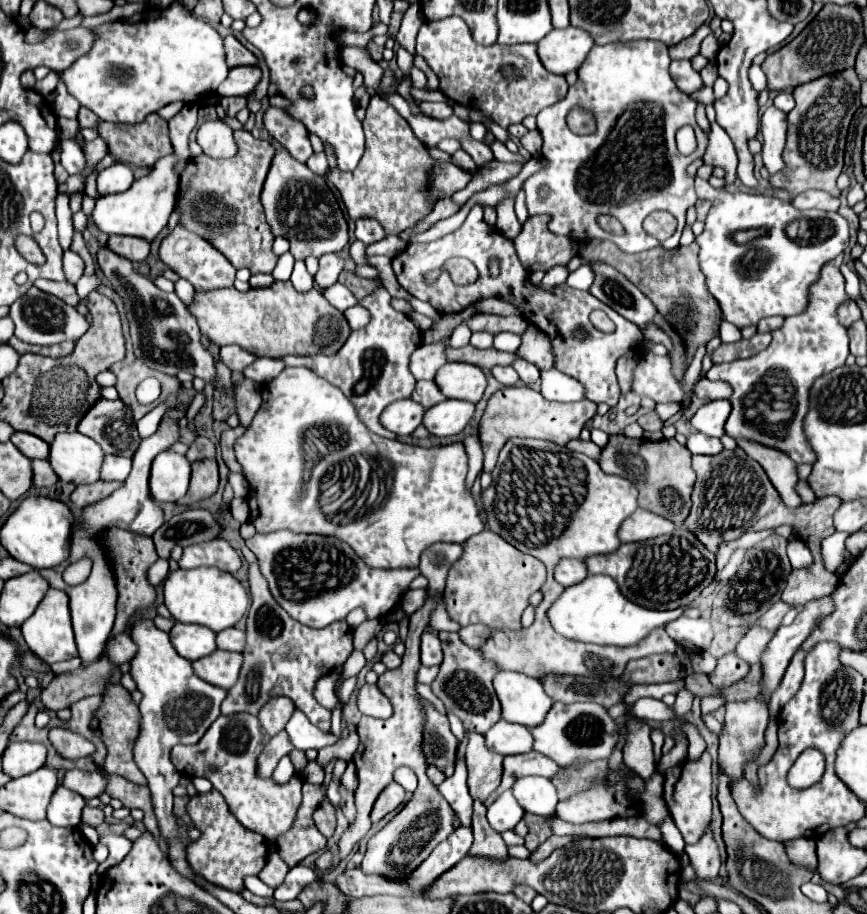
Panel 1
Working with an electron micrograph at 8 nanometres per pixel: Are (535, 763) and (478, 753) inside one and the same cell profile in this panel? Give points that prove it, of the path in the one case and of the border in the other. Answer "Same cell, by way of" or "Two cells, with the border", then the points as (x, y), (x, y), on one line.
Two cells, with the border (492, 798), (493, 792), (496, 791), (501, 784), (503, 774), (503, 759), (505, 757)

